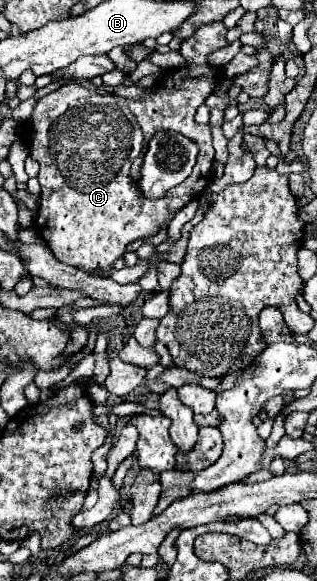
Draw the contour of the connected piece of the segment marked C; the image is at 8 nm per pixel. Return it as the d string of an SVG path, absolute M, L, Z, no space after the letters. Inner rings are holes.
M223 23L203 25L201 29L197 29L193 37L185 39L179 53L189 61L189 65L185 69L165 71L163 80L149 88L151 89L149 99L131 101L109 93L87 91L75 83L65 83L61 89L45 95L35 103L33 115L23 123L27 131L25 143L29 147L29 157L41 165L41 171L37 175L41 183L41 201L39 201L35 231L45 239L45 243L49 245L49 249L59 261L65 261L95 277L105 277L109 271L113 271L113 261L123 257L133 241L145 235L155 235L163 225L169 223L169 219L181 207L197 199L201 191L205 191L205 187L211 183L211 161L215 158L215 150L211 145L211 129L209 125L197 125L193 117L197 107L203 105L205 97L211 95L213 87L217 85L215 79L219 79L219 71L207 65L207 55L227 45L225 33L227 29ZM166 127L197 143L199 147L197 163L193 167L193 173L181 185L173 187L165 197L147 199L143 197L137 185L141 179L143 157L151 137L157 130Z

